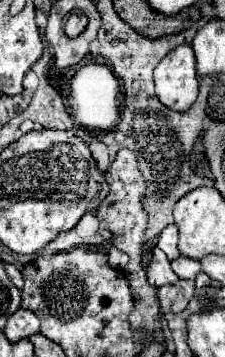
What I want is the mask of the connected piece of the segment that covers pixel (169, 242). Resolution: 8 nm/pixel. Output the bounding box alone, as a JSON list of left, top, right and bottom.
[157,224,181,260]

